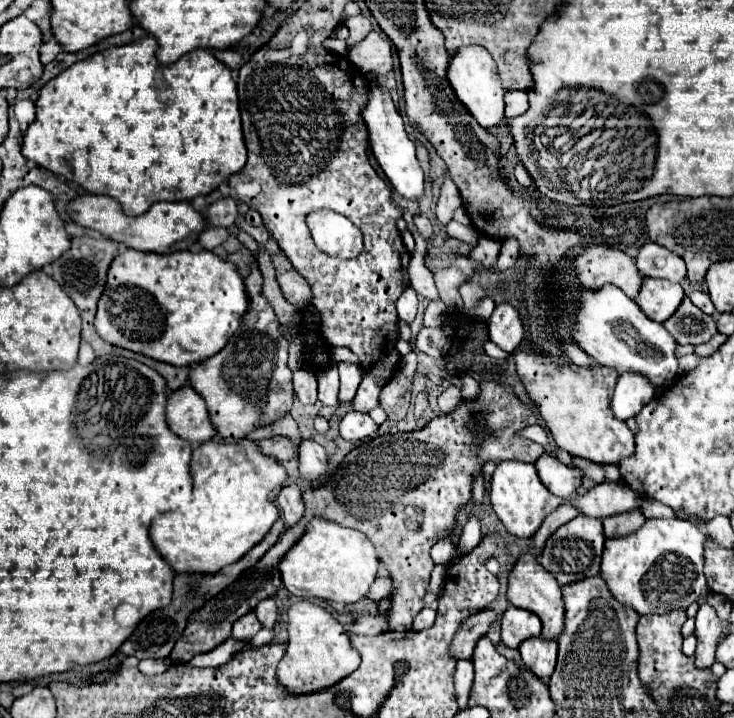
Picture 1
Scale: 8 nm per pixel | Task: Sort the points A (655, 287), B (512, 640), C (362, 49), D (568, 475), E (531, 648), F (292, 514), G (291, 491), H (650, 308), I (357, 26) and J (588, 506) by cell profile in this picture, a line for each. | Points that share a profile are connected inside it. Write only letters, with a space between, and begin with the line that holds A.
A H
B
C
D
E
F G
I
J

